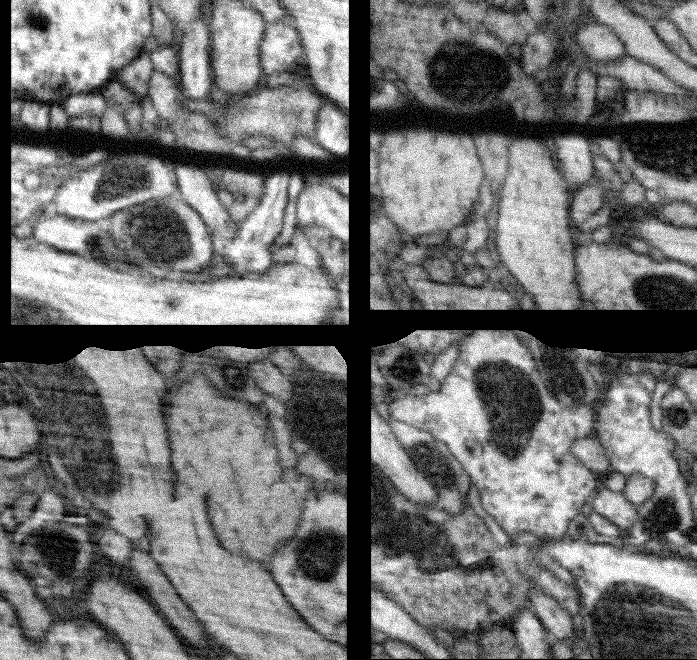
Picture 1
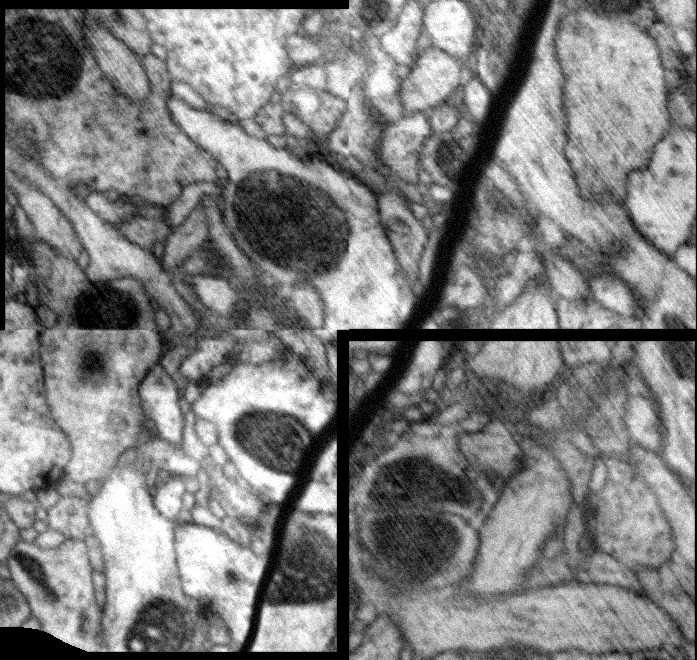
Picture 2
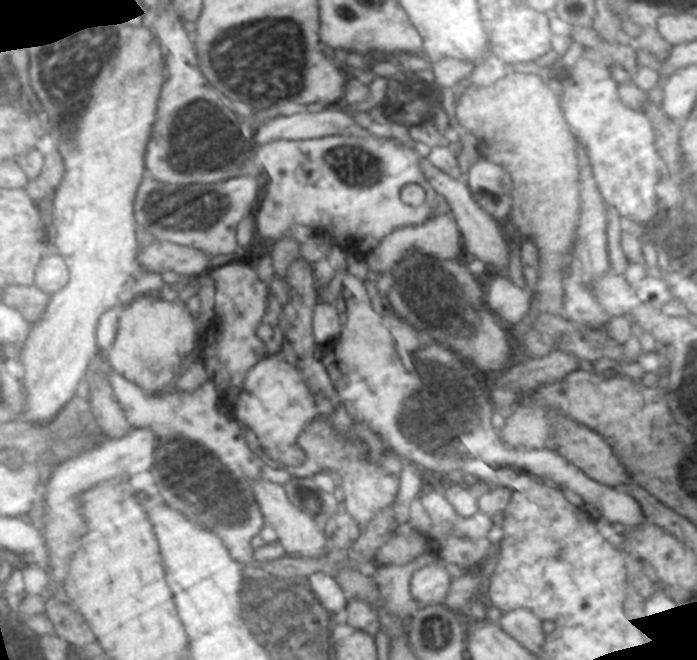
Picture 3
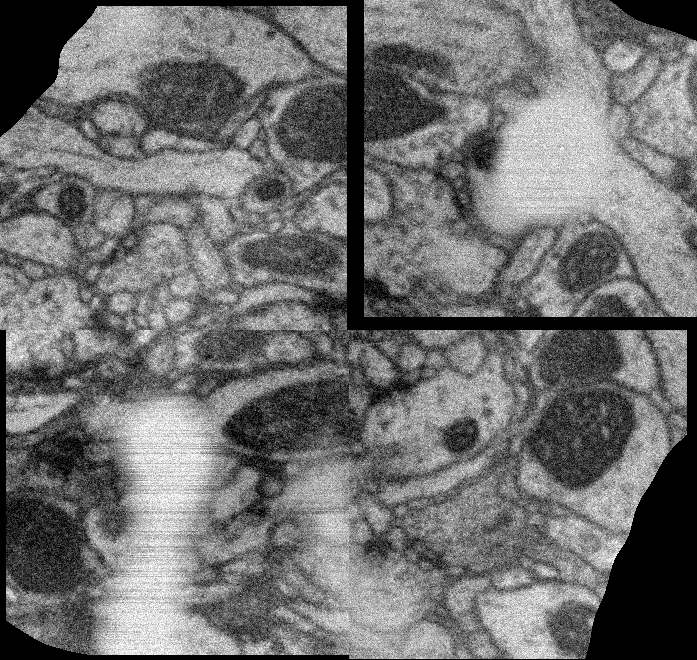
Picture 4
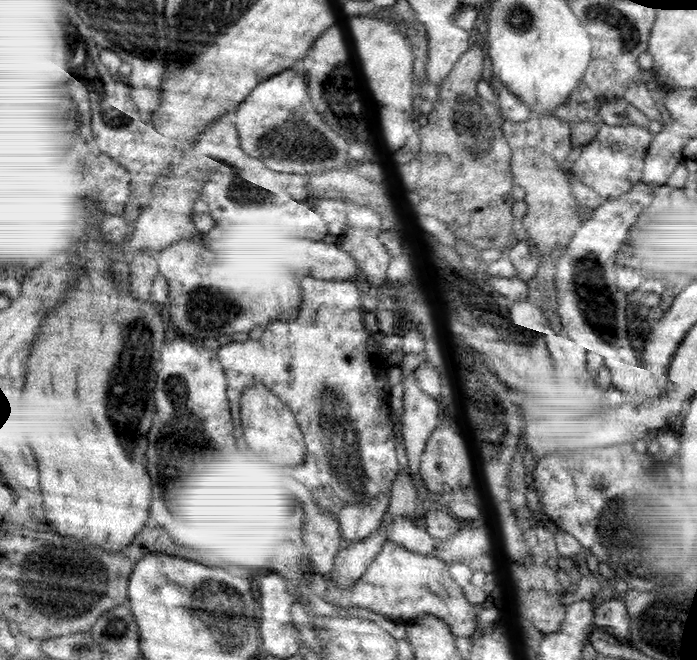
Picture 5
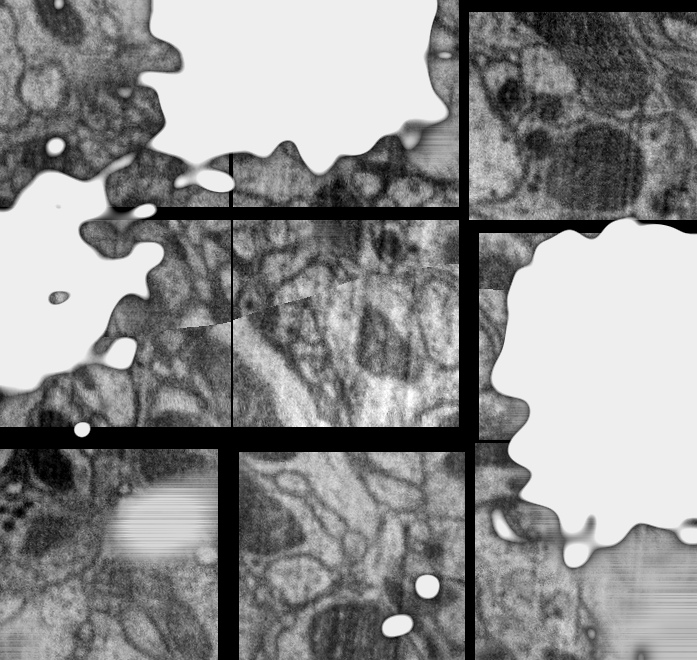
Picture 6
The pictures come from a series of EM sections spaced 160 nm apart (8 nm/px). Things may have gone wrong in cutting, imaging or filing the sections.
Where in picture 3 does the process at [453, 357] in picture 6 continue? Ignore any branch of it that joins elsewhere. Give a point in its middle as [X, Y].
[275, 406]

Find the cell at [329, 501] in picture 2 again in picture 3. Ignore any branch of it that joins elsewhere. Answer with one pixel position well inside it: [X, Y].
[327, 121]

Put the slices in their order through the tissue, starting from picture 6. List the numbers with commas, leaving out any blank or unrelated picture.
6, 5, 4, 3, 2, 1

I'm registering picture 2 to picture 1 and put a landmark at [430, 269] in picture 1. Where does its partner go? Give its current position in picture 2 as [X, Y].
[13, 524]

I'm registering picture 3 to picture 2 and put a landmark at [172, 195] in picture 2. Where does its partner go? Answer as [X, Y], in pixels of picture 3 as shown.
[543, 383]

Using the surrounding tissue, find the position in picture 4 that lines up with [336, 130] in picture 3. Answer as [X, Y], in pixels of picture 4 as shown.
[481, 452]

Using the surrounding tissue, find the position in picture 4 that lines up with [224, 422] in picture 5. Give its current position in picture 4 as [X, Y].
[389, 147]

